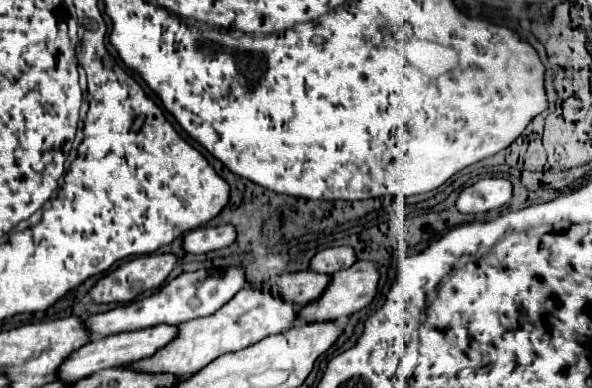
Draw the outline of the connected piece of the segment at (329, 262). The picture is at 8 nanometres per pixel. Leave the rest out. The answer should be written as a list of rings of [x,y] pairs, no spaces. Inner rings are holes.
[[[329,247],[329,249],[319,251],[309,261],[309,271],[333,275],[341,269],[349,269],[355,261],[357,261],[357,257],[355,257],[355,251],[351,247]]]

